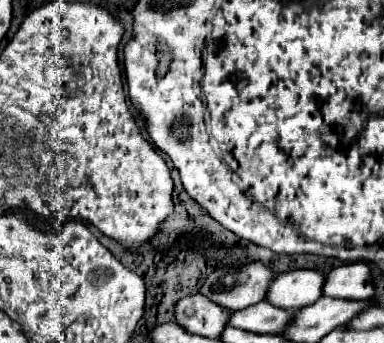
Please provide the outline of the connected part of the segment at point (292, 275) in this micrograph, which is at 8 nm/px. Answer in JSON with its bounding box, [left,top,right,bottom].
[266,270,324,310]

